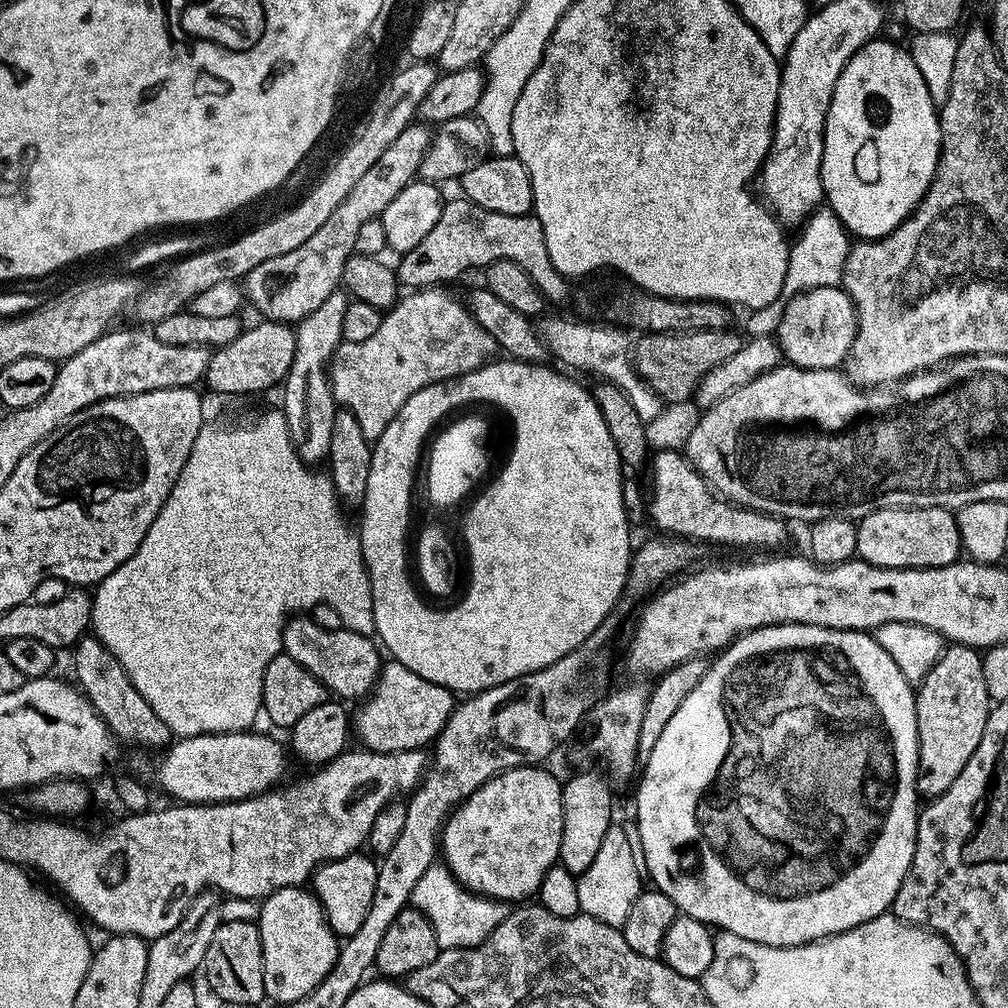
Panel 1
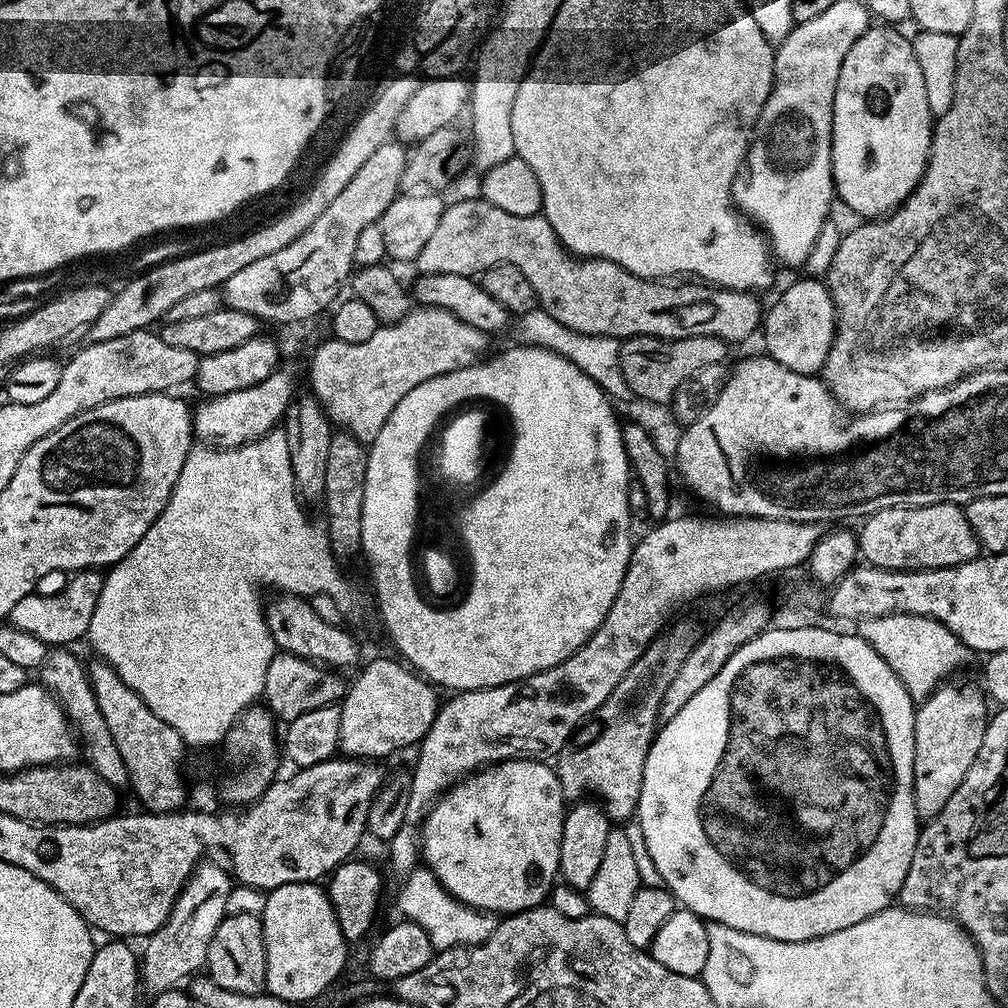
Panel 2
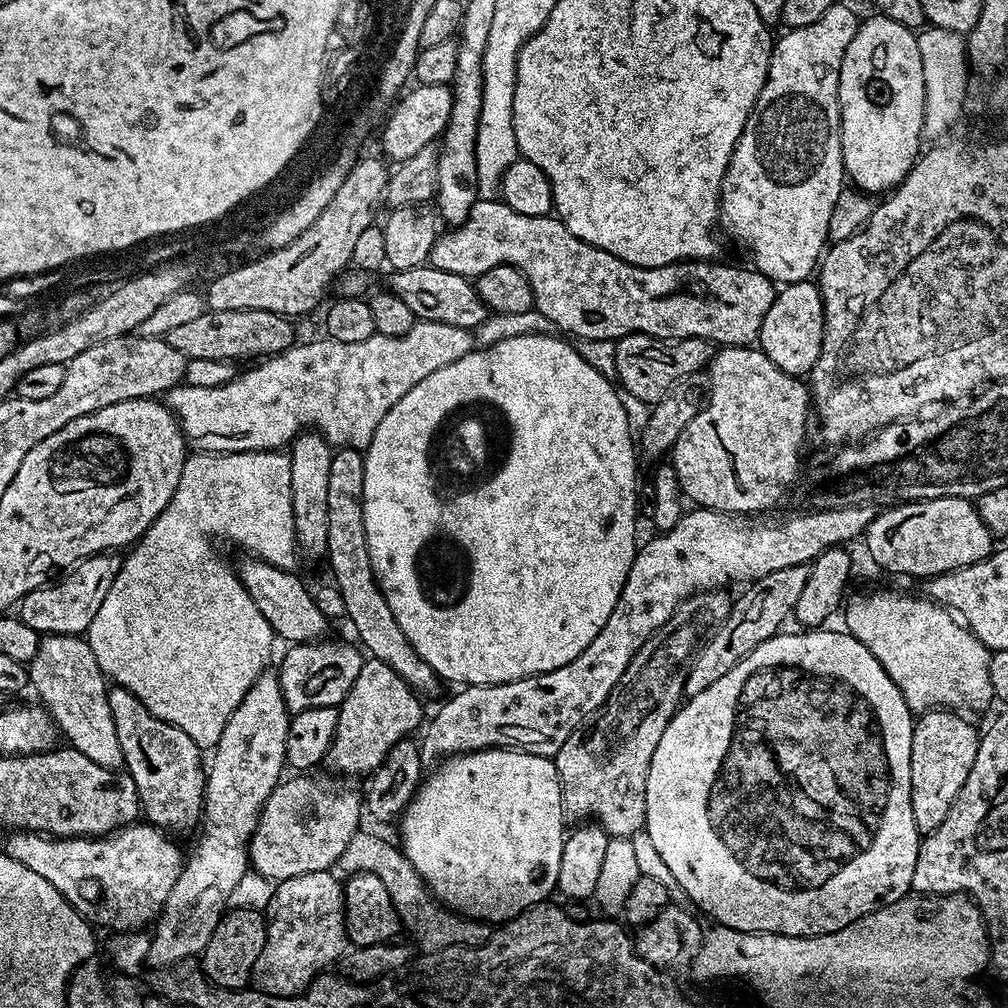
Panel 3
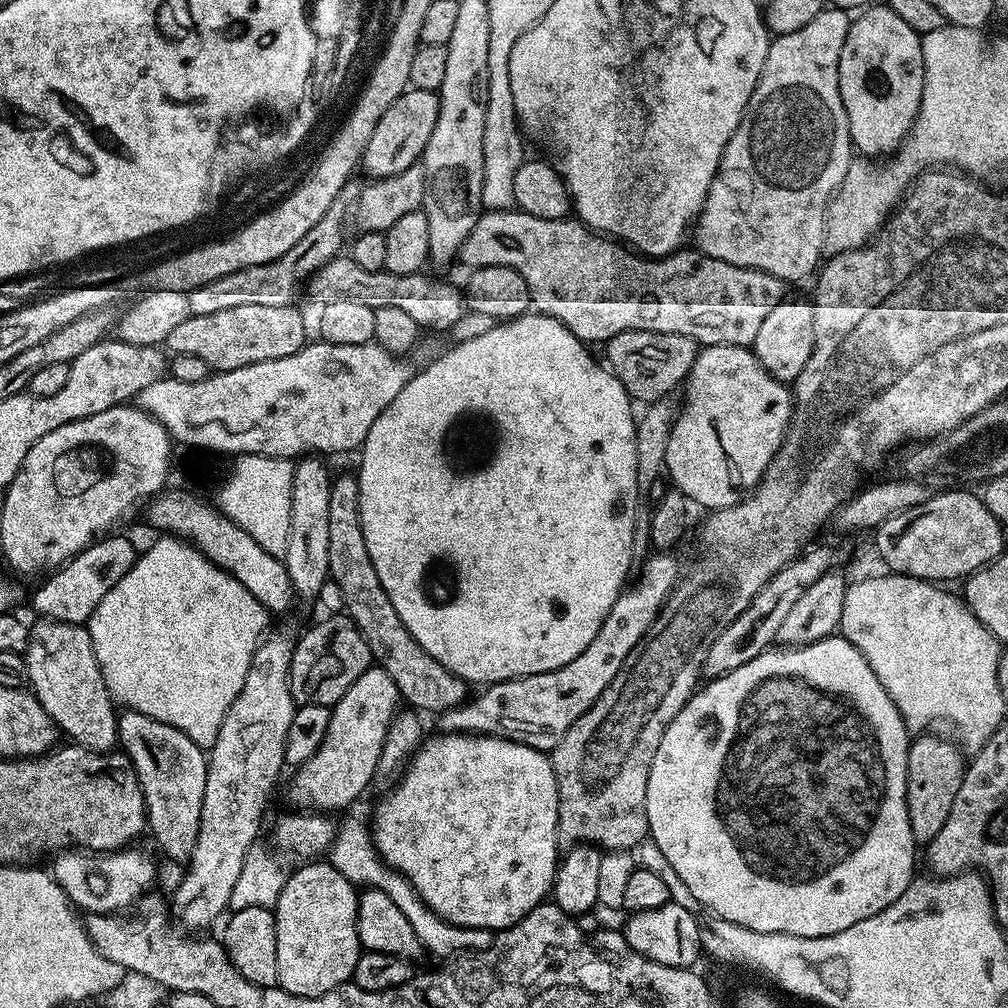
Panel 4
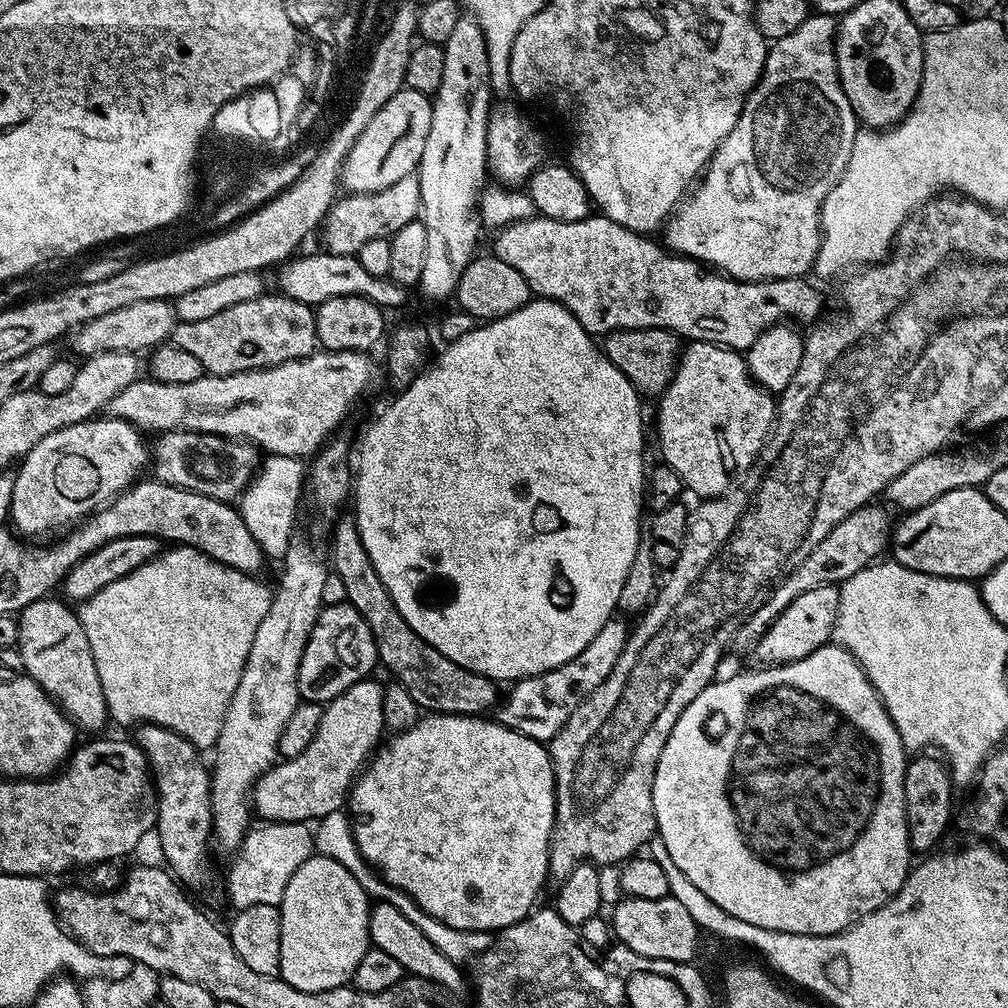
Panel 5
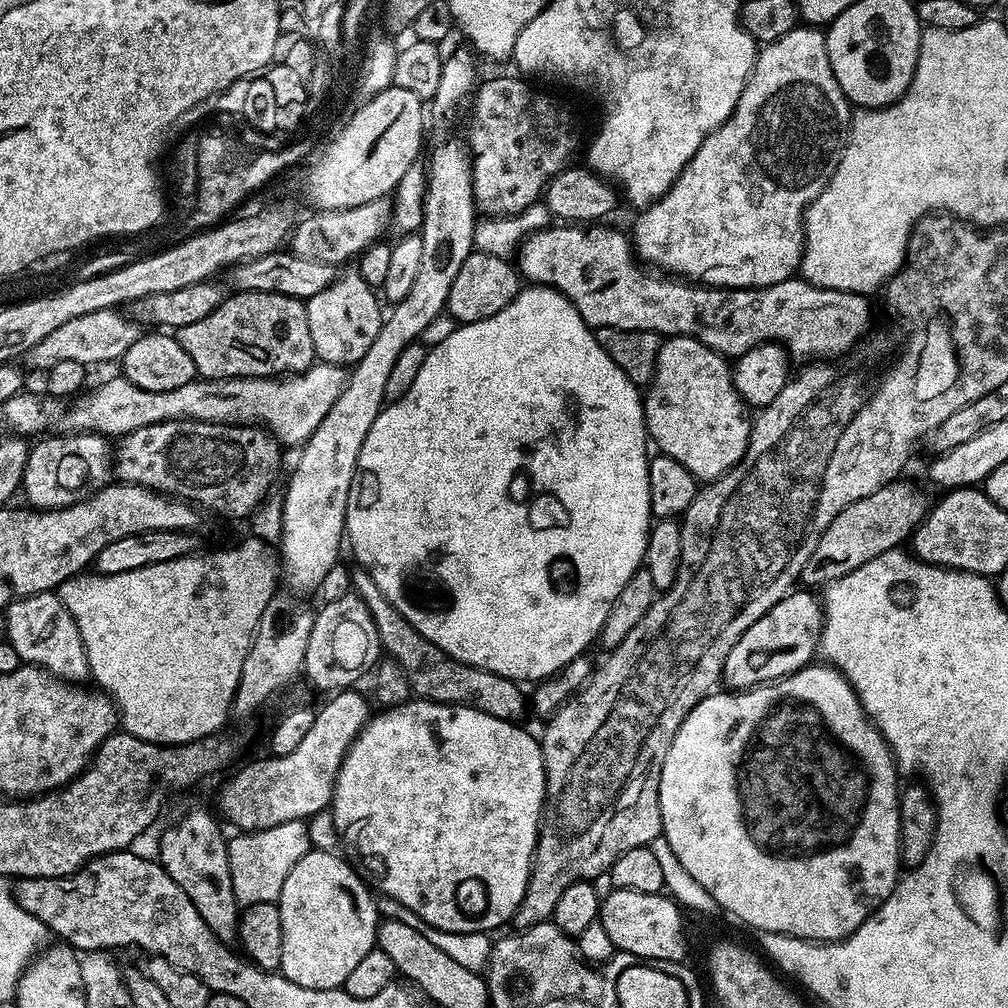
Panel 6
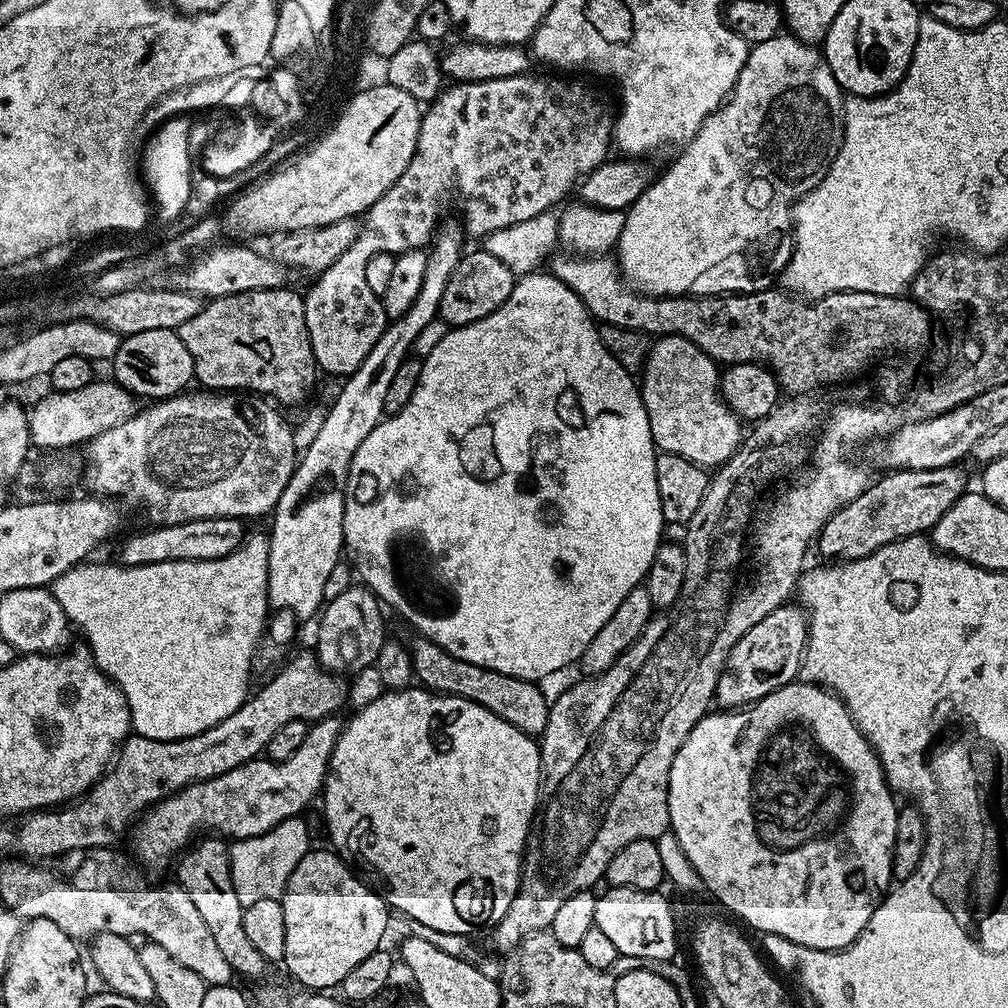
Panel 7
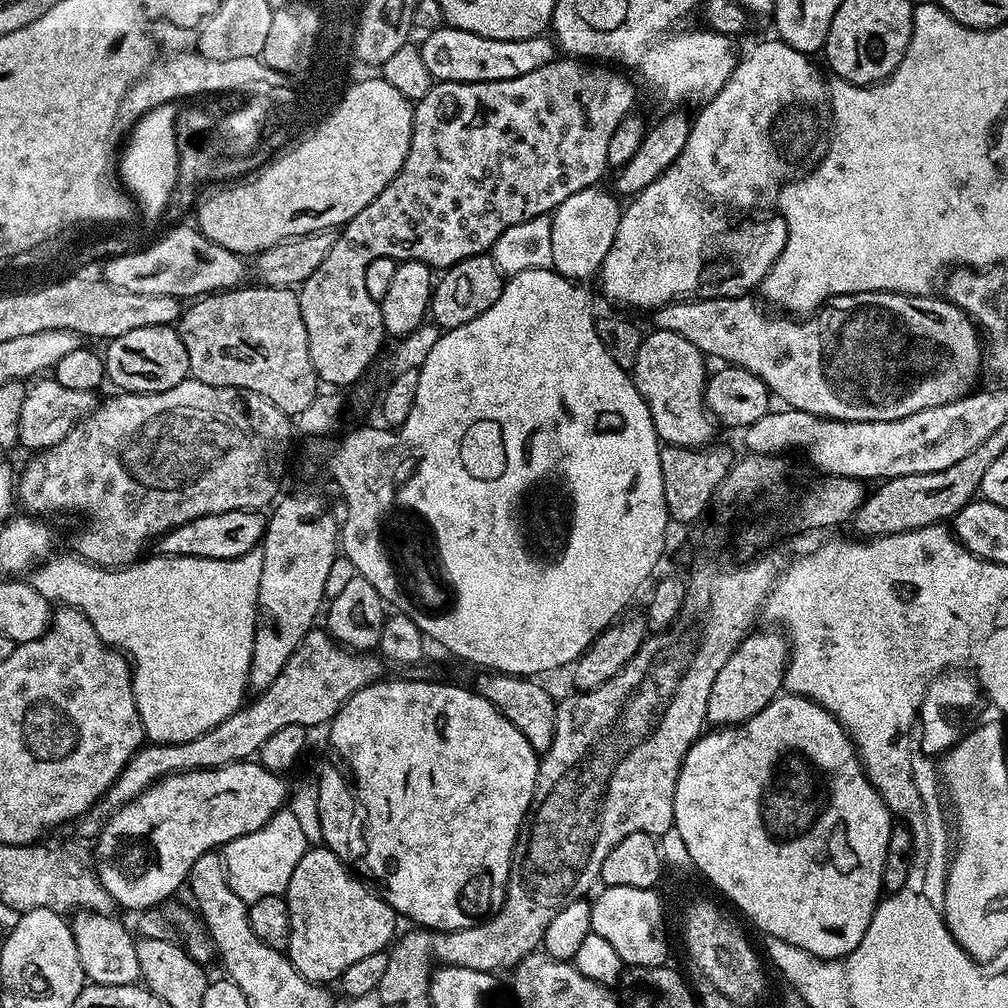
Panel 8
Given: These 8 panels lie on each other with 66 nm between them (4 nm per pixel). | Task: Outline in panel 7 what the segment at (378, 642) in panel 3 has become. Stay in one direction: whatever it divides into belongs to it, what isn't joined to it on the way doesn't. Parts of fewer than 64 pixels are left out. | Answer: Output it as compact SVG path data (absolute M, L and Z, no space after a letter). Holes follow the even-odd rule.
M417 635L415 639L416 641L410 644L412 674L429 692L441 692L444 696L457 696L466 698L470 702L478 702L478 706L486 706L486 710L490 710L490 714L498 714L506 722L510 722L510 726L522 730L530 737L536 738L544 733L548 721L550 700L549 697L544 697L544 692L540 689L543 687L539 683L514 678L510 674L498 674L498 670L490 670L486 666L474 666L474 662L462 662L462 658L454 658L454 654L442 650L434 641L427 640L424 636Z

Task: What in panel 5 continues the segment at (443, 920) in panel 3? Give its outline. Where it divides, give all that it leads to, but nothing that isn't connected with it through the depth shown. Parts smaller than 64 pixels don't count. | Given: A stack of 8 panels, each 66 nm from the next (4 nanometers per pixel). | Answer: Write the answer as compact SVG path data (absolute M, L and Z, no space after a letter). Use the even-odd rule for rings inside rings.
M341 810L326 814L318 821L315 828L315 851L319 855L334 858L334 862L342 862L342 866L346 866L346 870L350 870L350 874L354 874L354 878L358 878L358 886L362 886L362 890L369 898L381 904L394 906L398 910L398 914L403 914L412 925L418 926L418 930L422 930L422 934L426 934L426 938L430 938L430 942L434 942L434 946L439 952L446 954L446 958L464 966L467 965L467 960L468 963L475 961L477 956L481 956L490 947L494 939L493 933L482 930L454 930L454 926L446 926L442 922L438 922L438 918L426 914L426 910L422 910L418 906L418 902L411 900L401 888L387 884L380 877L380 873L362 858L362 854L358 850L358 842L352 833L352 818L347 811Z

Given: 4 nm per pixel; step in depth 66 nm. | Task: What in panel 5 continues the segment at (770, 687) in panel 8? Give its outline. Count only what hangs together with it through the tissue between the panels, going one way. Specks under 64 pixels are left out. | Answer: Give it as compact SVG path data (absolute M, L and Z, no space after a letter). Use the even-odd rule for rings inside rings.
M835 584L818 586L814 590L806 590L799 598L794 598L776 621L768 627L766 634L756 643L755 663L760 666L789 664L798 658L806 658L814 650L824 647L833 639L836 626L836 611L840 601L840 590Z

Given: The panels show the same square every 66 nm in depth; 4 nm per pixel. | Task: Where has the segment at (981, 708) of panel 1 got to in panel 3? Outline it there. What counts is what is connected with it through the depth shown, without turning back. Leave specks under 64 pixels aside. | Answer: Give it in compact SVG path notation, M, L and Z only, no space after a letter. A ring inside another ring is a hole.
M929 710L915 717L908 747L908 805L914 810L914 826L921 834L942 826L958 790L966 783L974 758L978 758L981 733L967 718L956 710Z

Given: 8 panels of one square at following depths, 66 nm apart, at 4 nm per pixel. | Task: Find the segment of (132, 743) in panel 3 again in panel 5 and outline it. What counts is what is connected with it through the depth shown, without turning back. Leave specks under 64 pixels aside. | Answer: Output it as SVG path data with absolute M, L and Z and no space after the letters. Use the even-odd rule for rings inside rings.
M140 724L139 727L135 729L136 736L134 735L134 742L141 750L144 751L144 757L148 759L148 763L152 769L152 778L156 785L156 826L154 829L154 836L157 836L160 839L160 852L164 855L163 863L166 865L167 871L171 872L173 877L185 889L191 890L193 888L194 891L200 892L203 888L208 888L212 883L216 880L216 872L212 869L212 860L208 857L208 844L213 843L212 838L212 778L209 772L209 769L206 767L206 764L203 764L200 761L201 753L191 744L186 738L182 738L182 734L178 734L174 730L170 730L169 728L163 728L162 726L158 726L157 724Z

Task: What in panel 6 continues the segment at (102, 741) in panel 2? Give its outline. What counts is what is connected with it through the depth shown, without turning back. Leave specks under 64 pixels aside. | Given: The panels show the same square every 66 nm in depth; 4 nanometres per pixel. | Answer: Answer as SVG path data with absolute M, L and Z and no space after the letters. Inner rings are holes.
M55 591L13 600L4 610L4 619L7 622L7 641L14 646L23 663L44 668L68 683L80 684L89 677L89 662L85 657L81 632Z

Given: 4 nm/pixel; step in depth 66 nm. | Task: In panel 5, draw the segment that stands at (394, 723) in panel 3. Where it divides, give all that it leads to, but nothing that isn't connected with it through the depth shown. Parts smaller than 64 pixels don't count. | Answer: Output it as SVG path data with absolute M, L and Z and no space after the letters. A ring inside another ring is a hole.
M372 679L359 680L357 684L338 694L338 698L328 701L322 714L322 726L318 726L318 734L314 734L314 742L310 742L310 746L306 746L306 750L302 750L298 758L281 759L270 770L266 770L262 778L258 778L250 793L250 804L255 815L257 812L261 816L261 821L274 824L318 822L326 814L341 811L345 807L356 777L377 751L381 743L380 732L385 731L382 714L384 688Z

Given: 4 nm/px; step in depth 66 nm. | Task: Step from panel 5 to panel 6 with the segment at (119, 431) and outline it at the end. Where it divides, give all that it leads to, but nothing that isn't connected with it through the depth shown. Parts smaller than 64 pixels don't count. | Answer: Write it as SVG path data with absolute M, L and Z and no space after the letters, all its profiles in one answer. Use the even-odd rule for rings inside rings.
M94 432L63 435L31 445L24 471L22 496L29 500L27 503L33 509L69 508L89 495L91 488L102 488L113 479L114 448L105 437Z

